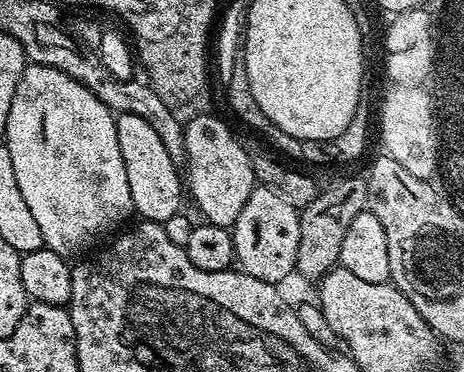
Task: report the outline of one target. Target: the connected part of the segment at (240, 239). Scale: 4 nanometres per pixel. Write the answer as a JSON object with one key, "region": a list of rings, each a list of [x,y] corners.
{"region":[[[257,187],[241,207],[241,215],[237,215],[231,229],[231,238],[235,244],[235,259],[238,268],[244,273],[253,275],[253,279],[261,279],[272,283],[280,283],[290,273],[296,272],[297,243],[301,243],[300,210],[294,209],[277,191]]]}

